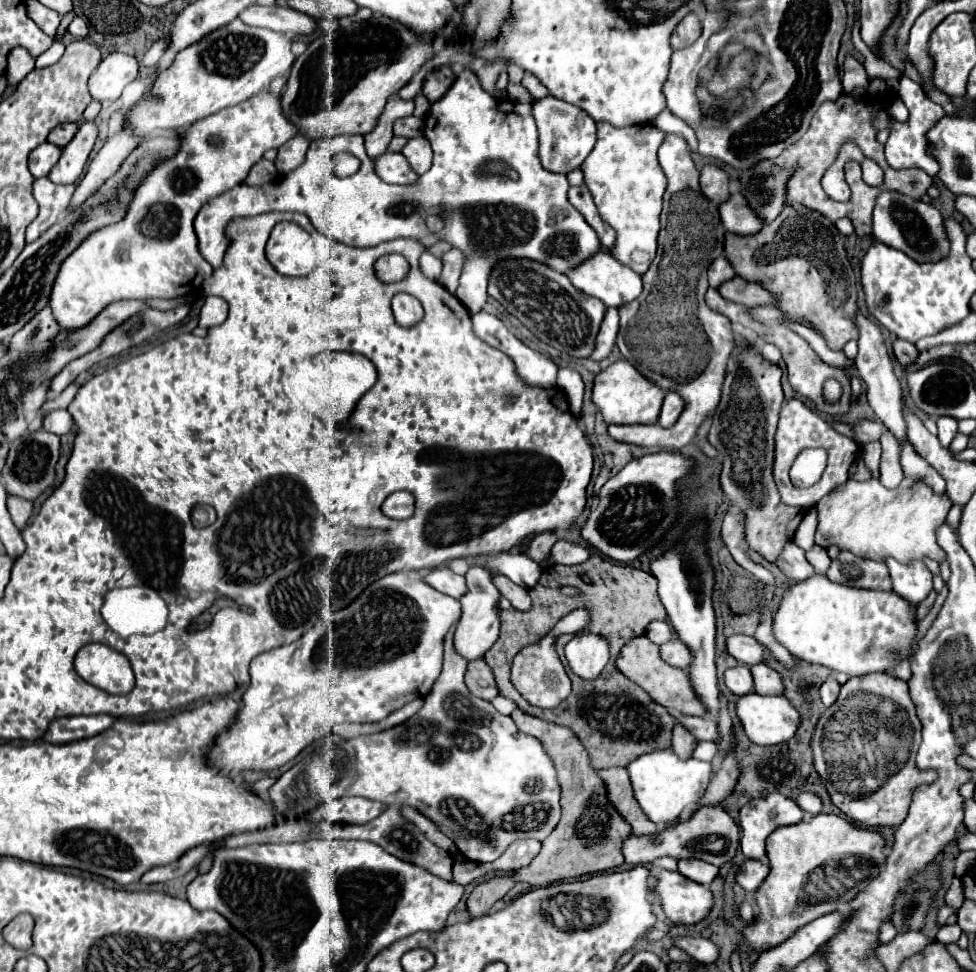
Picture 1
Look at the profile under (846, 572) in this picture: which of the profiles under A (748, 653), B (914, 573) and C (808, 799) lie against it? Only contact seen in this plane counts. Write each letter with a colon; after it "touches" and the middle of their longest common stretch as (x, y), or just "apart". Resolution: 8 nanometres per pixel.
A: apart
B: touches (888, 575)
C: apart

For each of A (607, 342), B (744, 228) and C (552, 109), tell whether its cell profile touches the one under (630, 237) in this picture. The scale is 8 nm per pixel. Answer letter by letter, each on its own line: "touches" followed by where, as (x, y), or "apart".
A: apart
B: apart
C: touches (592, 145)

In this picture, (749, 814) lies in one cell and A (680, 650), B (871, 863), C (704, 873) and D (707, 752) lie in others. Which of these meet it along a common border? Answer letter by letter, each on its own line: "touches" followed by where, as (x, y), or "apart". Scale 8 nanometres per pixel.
A: apart
B: touches (774, 831)
C: apart
D: apart

